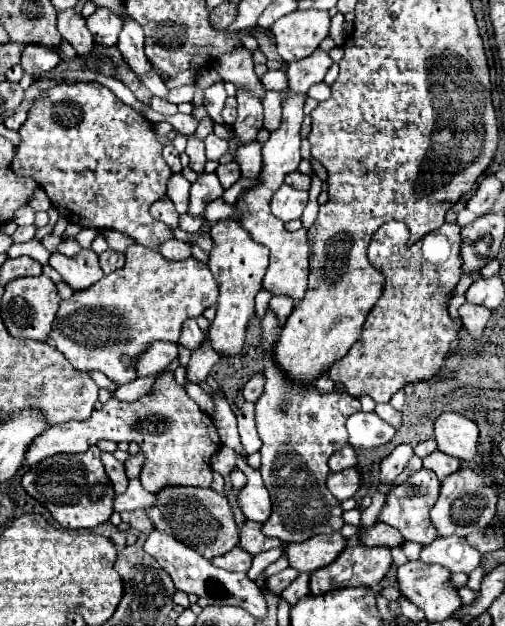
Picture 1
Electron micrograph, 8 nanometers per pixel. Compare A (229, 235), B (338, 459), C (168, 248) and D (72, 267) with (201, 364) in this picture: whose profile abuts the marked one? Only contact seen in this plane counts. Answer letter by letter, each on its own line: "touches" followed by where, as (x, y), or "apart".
A: touches (213, 345)
B: apart
C: apart
D: apart

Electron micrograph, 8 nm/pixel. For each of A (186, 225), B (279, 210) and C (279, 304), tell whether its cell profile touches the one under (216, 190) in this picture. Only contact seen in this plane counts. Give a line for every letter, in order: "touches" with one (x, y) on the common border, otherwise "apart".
A: touches (195, 215)
B: apart
C: apart

